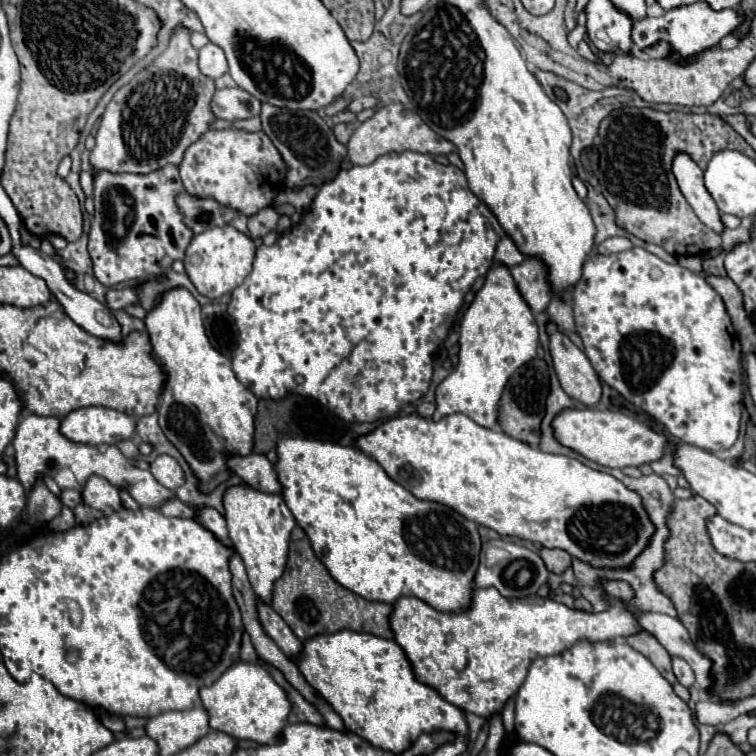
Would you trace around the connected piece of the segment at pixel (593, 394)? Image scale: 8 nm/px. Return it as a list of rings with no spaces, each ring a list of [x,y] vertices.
[[[549,324],[547,332],[549,332],[549,350],[553,366],[563,390],[573,400],[585,406],[597,406],[603,388],[585,352],[579,350],[563,332],[559,332],[555,324]]]

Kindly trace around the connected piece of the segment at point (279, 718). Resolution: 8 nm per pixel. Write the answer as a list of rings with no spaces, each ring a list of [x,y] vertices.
[[[237,662],[213,686],[201,688],[199,694],[209,712],[209,724],[213,730],[225,732],[237,740],[253,740],[259,744],[273,744],[281,740],[279,734],[285,728],[291,702],[287,692],[261,664]]]

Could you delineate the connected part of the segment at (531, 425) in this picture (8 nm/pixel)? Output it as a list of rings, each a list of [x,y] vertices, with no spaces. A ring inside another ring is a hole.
[[[535,358],[535,360],[527,362],[525,368],[517,370],[503,390],[501,404],[499,404],[499,426],[501,426],[501,430],[505,434],[509,434],[517,440],[523,440],[523,442],[531,444],[533,448],[537,448],[539,438],[541,438],[541,420],[545,416],[547,396],[549,396],[549,368],[547,368],[545,360]],[[523,374],[525,374],[525,384],[523,384]]]

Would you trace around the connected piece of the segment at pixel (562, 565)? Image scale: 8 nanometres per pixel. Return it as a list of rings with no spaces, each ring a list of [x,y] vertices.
[[[541,548],[541,558],[547,564],[549,572],[557,572],[561,574],[565,568],[571,566],[571,556],[563,550],[549,550],[549,548]]]

